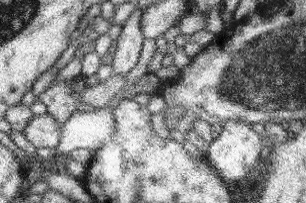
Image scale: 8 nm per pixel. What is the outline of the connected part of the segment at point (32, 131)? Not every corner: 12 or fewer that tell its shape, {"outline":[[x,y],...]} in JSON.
{"outline":[[50,114],[35,115],[23,135],[38,148],[57,148],[61,126]]}

